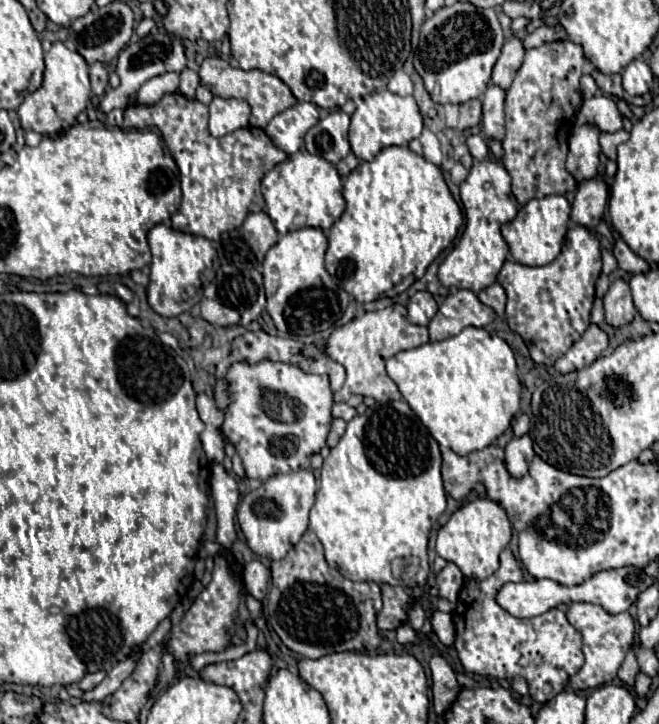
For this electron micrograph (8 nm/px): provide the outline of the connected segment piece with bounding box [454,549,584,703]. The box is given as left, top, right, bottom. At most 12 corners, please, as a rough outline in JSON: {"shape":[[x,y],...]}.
{"shape":[[510,549],[468,579],[456,651],[466,671],[524,677],[548,703],[584,665],[564,611],[520,619],[496,603],[524,579]]}

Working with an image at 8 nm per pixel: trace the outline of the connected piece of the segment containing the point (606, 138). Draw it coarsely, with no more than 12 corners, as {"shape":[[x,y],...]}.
{"shape":[[628,131],[602,133],[600,147],[608,159],[616,159],[616,147],[628,141]]}

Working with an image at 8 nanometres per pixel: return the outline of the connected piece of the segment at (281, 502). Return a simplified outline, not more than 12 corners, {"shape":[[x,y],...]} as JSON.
{"shape":[[312,469],[246,493],[236,517],[248,547],[282,559],[308,529]]}

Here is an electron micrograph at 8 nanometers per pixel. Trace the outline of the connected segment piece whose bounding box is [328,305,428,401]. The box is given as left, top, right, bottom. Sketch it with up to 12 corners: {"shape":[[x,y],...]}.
{"shape":[[404,305],[366,313],[328,337],[352,393],[402,399],[386,375],[398,351],[428,343]]}

